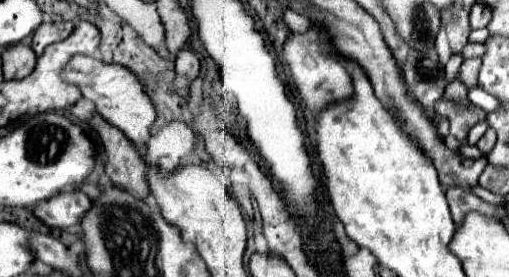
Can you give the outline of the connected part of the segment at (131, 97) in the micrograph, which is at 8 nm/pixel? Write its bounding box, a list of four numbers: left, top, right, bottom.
[62,55,156,147]

